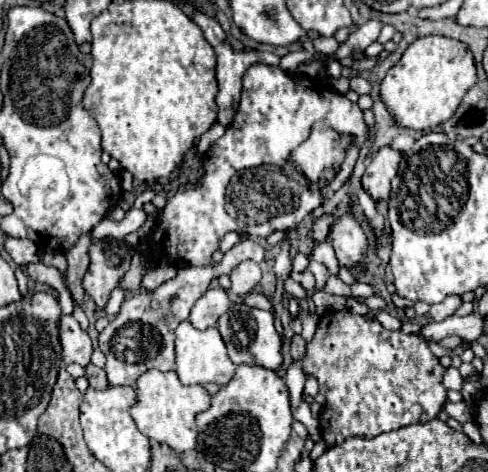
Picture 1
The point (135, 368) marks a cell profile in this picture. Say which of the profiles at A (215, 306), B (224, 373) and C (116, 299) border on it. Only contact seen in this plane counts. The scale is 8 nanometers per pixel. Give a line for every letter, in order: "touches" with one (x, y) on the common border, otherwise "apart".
A: touches (195, 302)
B: touches (174, 342)
C: touches (119, 309)

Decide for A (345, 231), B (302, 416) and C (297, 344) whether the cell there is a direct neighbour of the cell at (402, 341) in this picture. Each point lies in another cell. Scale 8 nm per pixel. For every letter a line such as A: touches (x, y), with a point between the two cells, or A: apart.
A: apart
B: touches (319, 429)
C: touches (304, 353)

